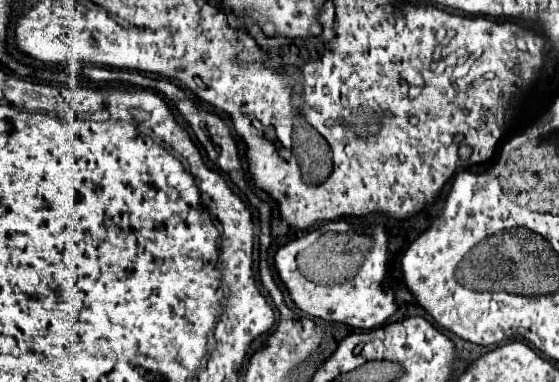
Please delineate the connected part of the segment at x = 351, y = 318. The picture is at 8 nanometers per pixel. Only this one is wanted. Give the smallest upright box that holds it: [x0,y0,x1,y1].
[275,224,397,330]

